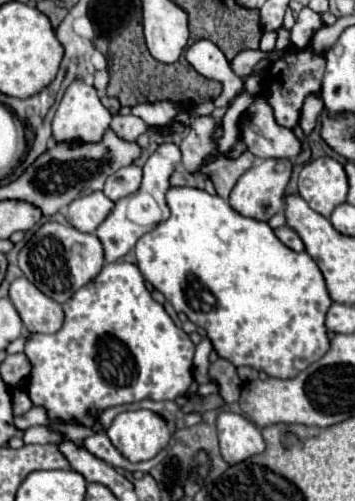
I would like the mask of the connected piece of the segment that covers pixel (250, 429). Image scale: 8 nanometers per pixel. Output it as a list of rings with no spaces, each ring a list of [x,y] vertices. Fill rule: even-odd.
[[[221,411],[217,415],[217,433],[223,459],[233,465],[241,459],[249,459],[257,451],[265,449],[261,431],[243,415]]]

